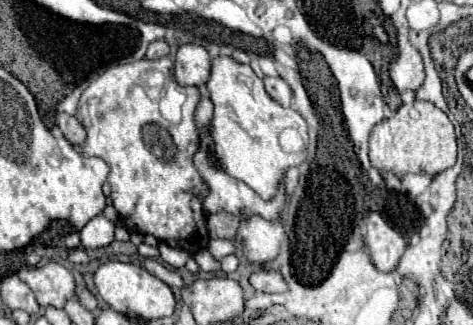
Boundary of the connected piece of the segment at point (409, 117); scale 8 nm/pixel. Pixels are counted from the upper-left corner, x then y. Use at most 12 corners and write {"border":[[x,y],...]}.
{"border":[[402,105],[370,135],[380,171],[436,175],[456,163],[448,115]]}

